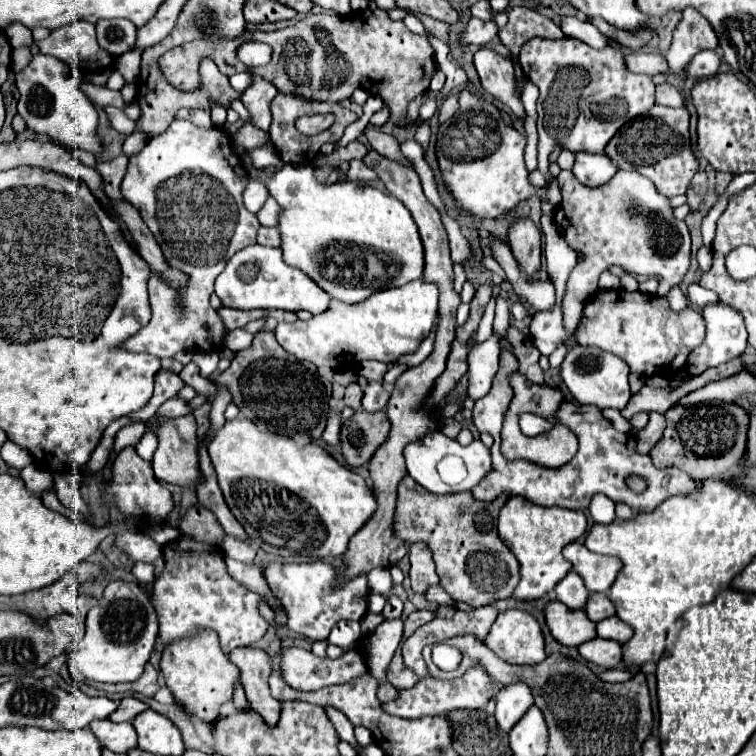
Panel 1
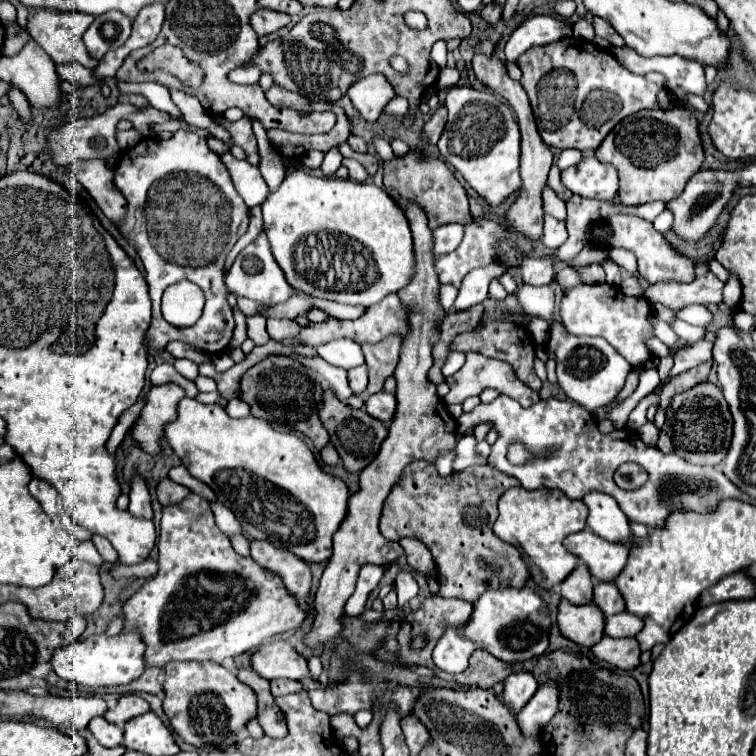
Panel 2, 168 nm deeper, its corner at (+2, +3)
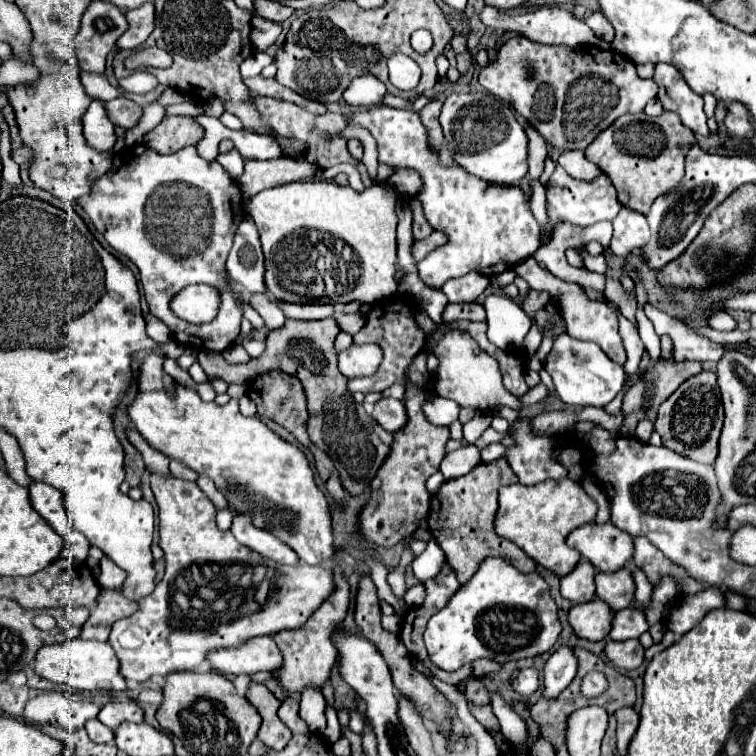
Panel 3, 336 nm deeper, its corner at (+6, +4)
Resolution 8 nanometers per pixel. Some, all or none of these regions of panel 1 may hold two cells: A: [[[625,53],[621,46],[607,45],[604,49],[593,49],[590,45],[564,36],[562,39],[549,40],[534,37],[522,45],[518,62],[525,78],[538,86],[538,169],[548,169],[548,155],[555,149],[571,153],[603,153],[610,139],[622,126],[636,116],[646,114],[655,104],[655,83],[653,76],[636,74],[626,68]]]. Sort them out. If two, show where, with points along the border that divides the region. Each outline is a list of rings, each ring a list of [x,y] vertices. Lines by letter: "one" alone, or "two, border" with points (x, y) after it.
A: one

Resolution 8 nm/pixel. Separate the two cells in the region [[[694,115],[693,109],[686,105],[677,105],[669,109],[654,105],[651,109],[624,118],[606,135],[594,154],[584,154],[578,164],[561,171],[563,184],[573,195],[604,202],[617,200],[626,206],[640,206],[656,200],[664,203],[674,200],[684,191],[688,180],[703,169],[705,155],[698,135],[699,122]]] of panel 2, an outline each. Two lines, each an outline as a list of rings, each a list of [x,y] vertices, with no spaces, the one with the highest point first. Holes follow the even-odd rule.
[[[654,105],[651,109],[636,112],[624,118],[606,135],[600,147],[595,150],[596,159],[600,162],[612,164],[619,173],[619,197],[617,202],[626,206],[640,206],[656,200],[667,203],[674,200],[684,191],[688,180],[703,169],[703,146],[699,138],[698,120],[693,109],[686,105],[662,109]]]
[[[584,154],[575,166],[561,171],[563,184],[573,195],[616,202],[619,197],[619,173],[612,166],[596,159],[595,154]]]

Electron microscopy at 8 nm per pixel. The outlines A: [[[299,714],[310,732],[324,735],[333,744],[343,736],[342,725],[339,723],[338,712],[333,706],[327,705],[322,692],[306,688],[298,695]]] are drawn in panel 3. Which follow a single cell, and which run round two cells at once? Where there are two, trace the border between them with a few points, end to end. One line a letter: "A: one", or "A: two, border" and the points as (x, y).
A: two, border (327, 705), (323, 713), (326, 719), (323, 734)

